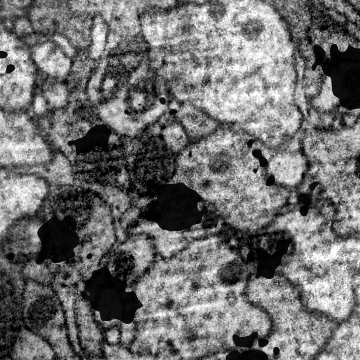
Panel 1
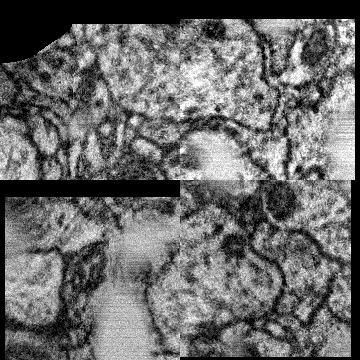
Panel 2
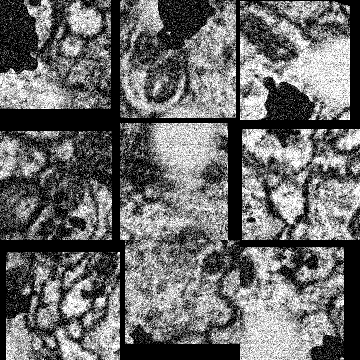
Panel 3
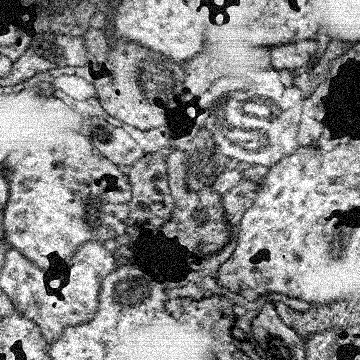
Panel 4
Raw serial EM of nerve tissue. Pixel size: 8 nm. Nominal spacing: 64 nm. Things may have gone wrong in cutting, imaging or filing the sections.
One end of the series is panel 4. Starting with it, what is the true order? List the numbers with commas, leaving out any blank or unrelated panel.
4, 2, 1, 3

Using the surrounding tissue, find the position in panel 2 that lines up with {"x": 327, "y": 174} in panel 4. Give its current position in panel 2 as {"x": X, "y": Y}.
{"x": 126, "y": 49}

